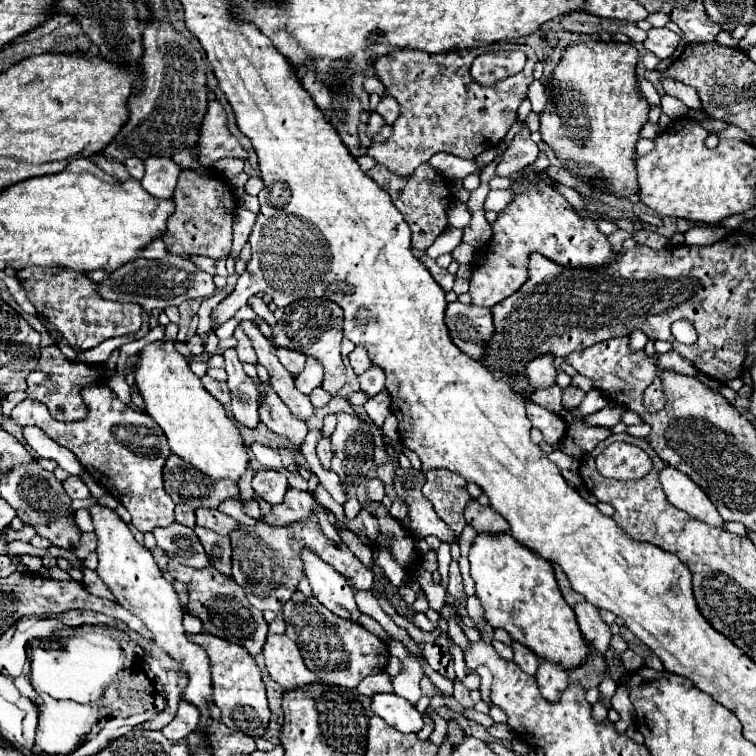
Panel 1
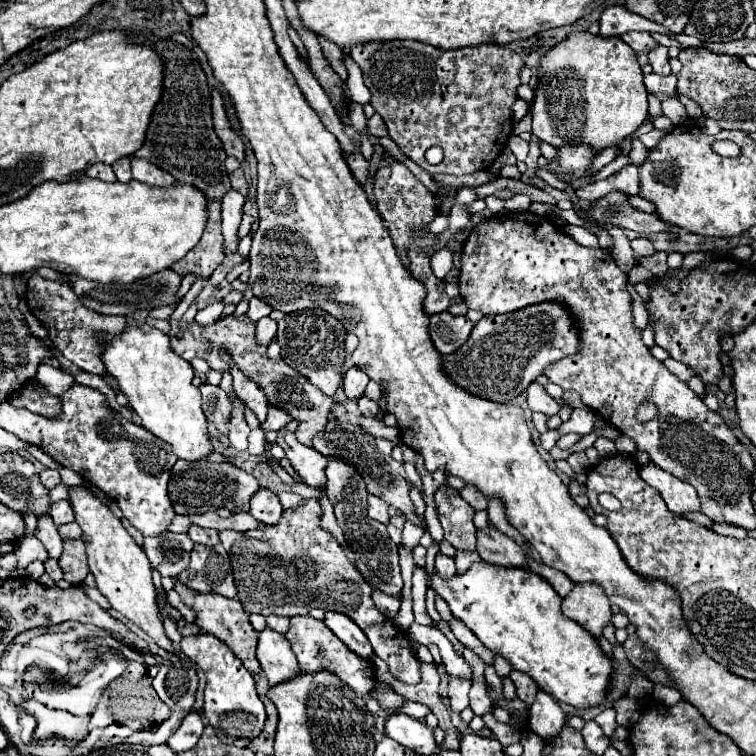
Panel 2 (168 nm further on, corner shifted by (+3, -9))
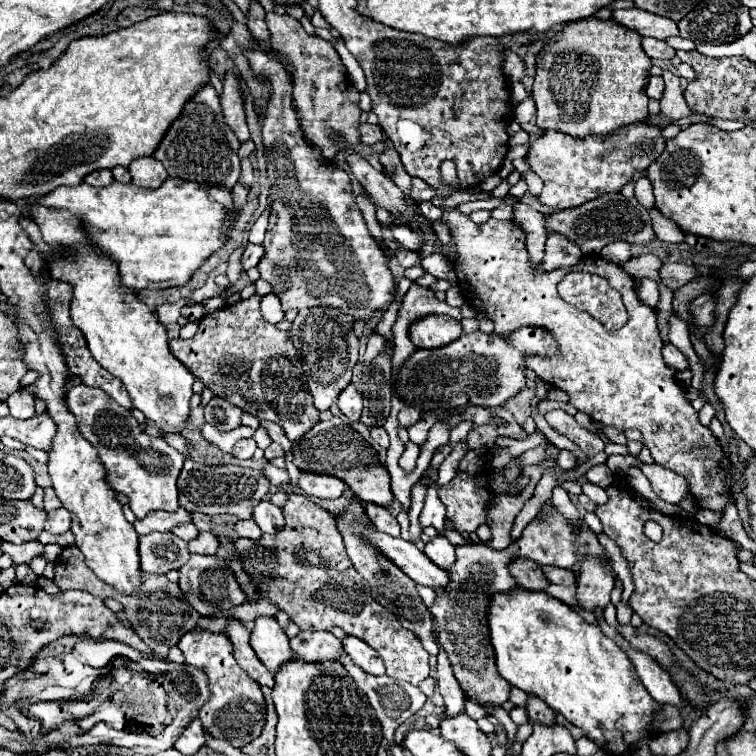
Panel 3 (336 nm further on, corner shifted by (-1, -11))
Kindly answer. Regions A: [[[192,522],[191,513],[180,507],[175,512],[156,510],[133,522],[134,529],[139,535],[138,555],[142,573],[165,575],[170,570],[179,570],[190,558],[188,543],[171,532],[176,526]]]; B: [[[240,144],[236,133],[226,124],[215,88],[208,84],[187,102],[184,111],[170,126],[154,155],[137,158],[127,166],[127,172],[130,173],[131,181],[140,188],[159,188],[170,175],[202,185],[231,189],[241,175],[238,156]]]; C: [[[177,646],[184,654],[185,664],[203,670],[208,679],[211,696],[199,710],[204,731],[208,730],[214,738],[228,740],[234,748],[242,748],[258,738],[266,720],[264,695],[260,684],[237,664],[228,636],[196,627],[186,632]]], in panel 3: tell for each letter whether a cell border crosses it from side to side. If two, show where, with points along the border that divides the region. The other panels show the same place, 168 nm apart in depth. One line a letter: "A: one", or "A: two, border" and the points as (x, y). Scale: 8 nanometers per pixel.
A: two, border (170, 531), (154, 530), (139, 536)
B: two, border (153, 157), (161, 163), (168, 175)
C: one

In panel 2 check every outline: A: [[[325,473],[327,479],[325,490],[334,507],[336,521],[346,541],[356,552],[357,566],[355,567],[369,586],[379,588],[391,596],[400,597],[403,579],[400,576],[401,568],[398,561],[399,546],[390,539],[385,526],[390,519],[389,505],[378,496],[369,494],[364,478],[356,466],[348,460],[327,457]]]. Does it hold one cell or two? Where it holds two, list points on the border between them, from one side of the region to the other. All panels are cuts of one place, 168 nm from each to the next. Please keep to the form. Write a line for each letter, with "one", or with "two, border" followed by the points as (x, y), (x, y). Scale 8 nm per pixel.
A: two, border (369, 494), (366, 497), (366, 512), (373, 519), (385, 524)

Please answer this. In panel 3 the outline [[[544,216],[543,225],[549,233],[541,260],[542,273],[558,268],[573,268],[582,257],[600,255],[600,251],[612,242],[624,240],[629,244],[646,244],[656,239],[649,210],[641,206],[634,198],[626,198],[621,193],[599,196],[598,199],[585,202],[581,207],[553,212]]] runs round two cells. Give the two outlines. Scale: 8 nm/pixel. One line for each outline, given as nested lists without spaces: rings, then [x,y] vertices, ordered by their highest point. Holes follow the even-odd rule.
[[[621,193],[599,196],[598,199],[585,202],[581,207],[553,212],[544,216],[543,225],[546,233],[565,236],[578,246],[583,257],[600,255],[600,251],[612,242],[624,240],[629,244],[646,244],[656,239],[649,215],[649,210],[641,206],[634,198],[626,198]]]
[[[549,233],[540,270],[542,273],[548,273],[558,268],[573,268],[578,265],[582,257],[578,246],[571,243],[565,236]]]

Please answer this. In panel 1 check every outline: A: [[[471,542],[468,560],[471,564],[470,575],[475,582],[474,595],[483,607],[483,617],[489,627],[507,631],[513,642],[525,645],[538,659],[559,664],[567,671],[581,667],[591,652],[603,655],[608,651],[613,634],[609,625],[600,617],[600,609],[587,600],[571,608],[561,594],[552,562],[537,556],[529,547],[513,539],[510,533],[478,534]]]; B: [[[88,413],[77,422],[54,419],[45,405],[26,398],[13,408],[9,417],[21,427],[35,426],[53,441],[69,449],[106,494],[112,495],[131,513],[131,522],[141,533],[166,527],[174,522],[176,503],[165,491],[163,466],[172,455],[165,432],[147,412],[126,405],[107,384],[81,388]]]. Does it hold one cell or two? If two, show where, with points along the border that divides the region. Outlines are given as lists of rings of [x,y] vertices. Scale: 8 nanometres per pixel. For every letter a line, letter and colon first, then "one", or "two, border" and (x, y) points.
A: two, border (573, 608), (580, 632), (592, 651)
B: one

